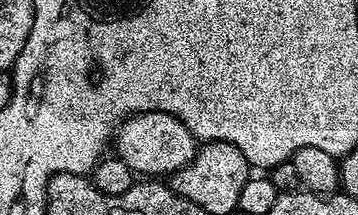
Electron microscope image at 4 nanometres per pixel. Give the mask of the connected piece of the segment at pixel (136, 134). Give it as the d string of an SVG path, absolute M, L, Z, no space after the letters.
M140 112L121 121L115 132L115 144L116 140L116 159L127 162L131 171L140 175L142 172L145 178L172 177L174 172L192 162L199 147L197 137L187 130L184 122L166 112Z

